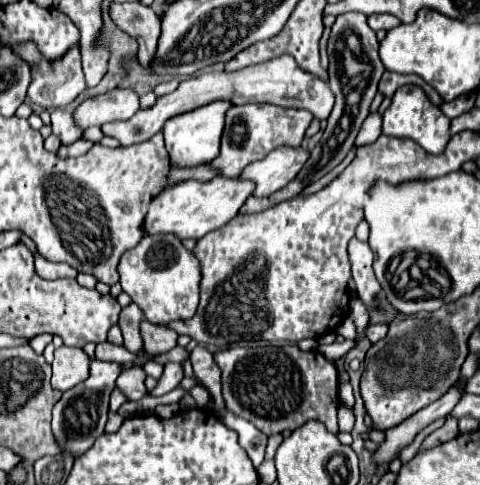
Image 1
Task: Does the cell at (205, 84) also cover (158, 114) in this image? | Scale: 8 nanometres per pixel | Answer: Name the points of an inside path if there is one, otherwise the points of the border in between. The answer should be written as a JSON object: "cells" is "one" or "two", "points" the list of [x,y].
{"cells":"one","points":[[181,99]]}

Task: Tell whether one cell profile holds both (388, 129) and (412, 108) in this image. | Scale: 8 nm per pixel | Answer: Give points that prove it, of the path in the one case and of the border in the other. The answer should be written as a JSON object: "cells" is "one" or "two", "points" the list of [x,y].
{"cells":"one","points":[[407,124]]}

